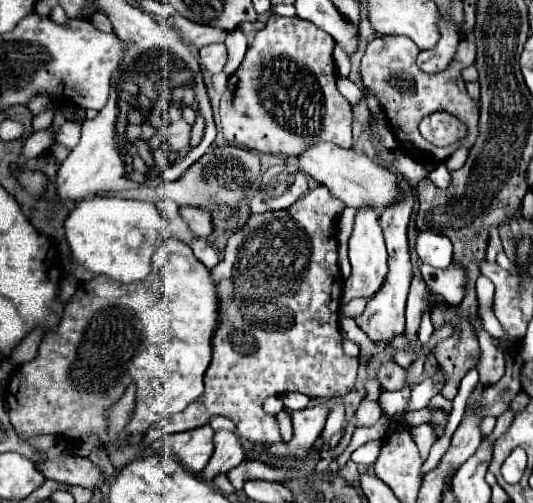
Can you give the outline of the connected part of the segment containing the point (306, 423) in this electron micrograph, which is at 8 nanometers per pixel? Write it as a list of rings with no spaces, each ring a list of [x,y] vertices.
[[[317,404],[315,408],[303,410],[303,412],[293,412],[295,420],[295,436],[287,444],[271,444],[269,452],[279,454],[279,456],[295,456],[303,458],[307,450],[315,444],[315,438],[323,432],[325,420],[329,414],[329,404]]]

